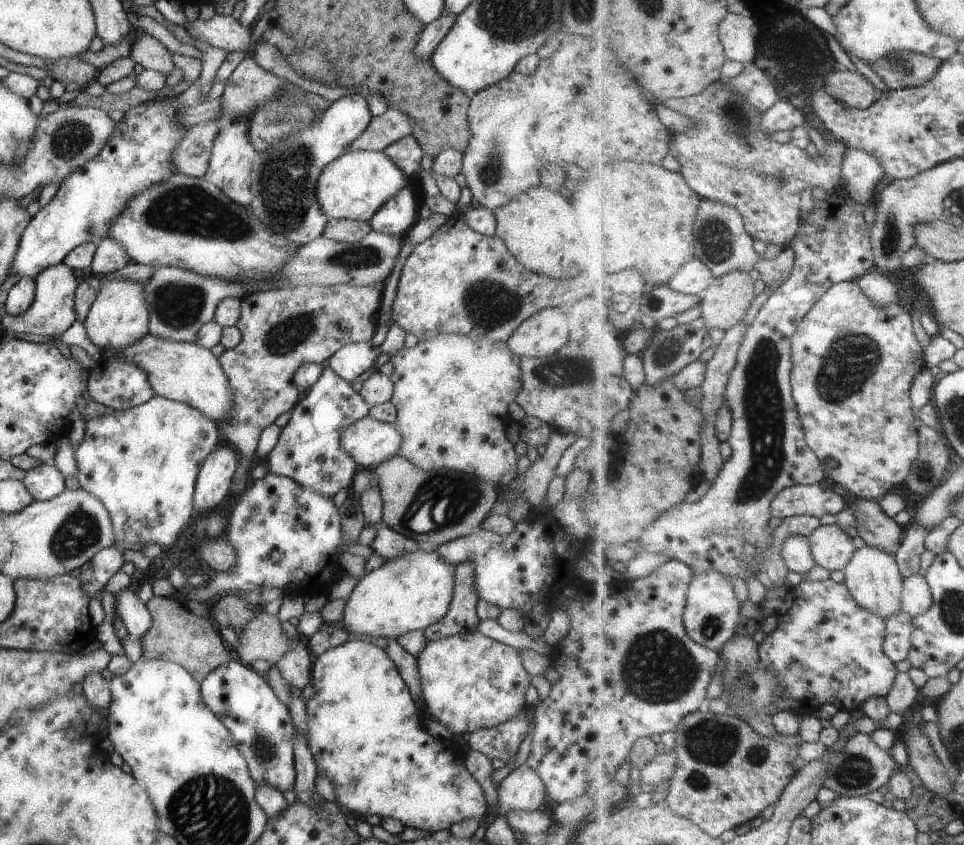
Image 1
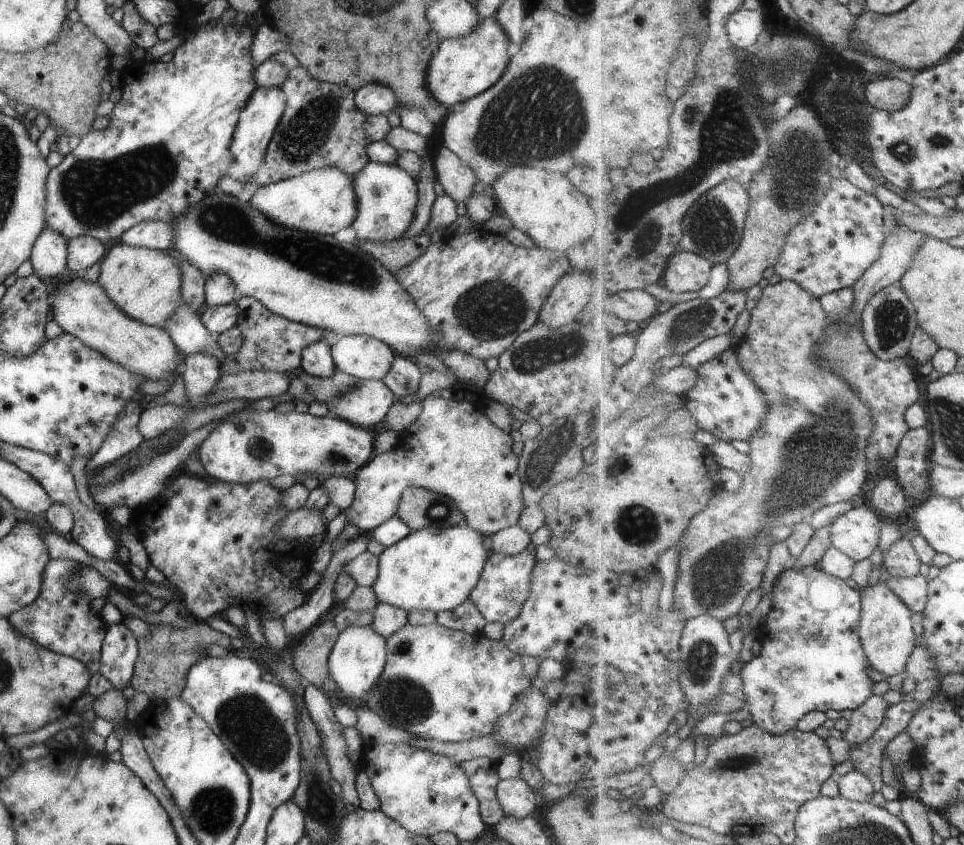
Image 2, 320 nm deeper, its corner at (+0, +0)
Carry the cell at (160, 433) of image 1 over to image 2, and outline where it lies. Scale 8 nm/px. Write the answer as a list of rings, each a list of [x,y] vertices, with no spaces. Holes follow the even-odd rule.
[[[198,352],[185,356],[181,364],[187,397],[185,404],[197,406],[220,376],[220,362],[215,357]]]

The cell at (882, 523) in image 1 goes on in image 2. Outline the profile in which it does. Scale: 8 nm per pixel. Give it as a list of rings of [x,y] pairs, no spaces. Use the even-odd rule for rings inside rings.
[[[900,538],[887,550],[883,563],[890,576],[907,578],[919,575],[921,562],[913,542]]]

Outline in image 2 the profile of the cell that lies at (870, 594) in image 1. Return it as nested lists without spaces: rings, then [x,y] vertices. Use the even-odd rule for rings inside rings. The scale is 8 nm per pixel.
[[[887,580],[876,582],[871,587],[863,588],[862,620],[860,621],[860,637],[866,650],[870,666],[887,678],[905,673],[910,664],[911,655],[919,643],[919,636],[913,630],[913,611],[905,604]]]

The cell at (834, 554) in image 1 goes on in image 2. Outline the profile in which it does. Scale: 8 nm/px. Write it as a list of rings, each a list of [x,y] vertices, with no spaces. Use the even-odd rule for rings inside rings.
[[[871,506],[853,507],[834,522],[830,538],[832,546],[854,561],[871,558],[879,546],[881,521]]]

